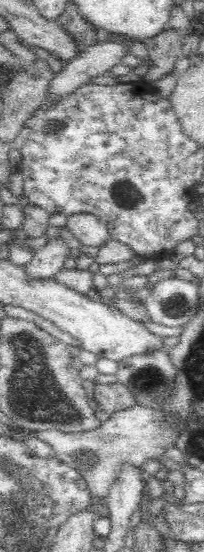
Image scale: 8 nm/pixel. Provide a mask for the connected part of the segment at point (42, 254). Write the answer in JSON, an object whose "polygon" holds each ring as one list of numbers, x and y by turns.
{"polygon":[[61,237,50,238,44,247,34,252,32,260,22,265,22,268,34,280,52,279,63,268,66,259,75,253]]}

